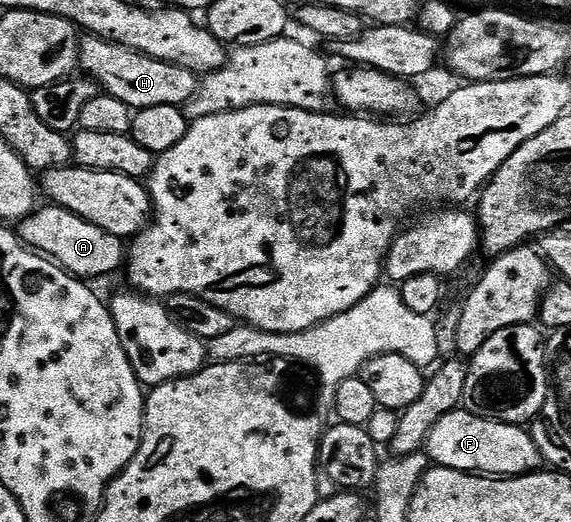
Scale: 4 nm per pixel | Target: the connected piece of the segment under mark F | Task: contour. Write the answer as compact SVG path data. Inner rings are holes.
M457 408L442 416L442 420L438 420L434 428L430 428L426 453L437 466L481 476L531 474L539 471L542 466L538 444L534 444L531 433L524 426L474 416L463 408Z

